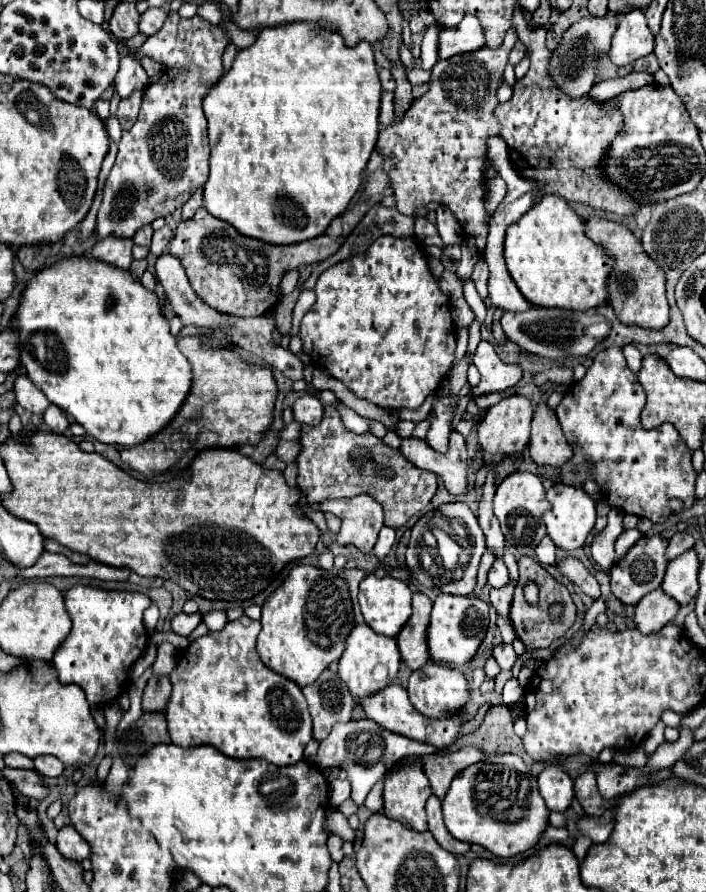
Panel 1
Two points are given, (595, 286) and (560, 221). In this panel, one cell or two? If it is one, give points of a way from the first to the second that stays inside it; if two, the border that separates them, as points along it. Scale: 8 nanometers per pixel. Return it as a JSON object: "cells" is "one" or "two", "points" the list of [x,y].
{"cells":"one","points":[[596,285],[599,278],[589,274]]}

